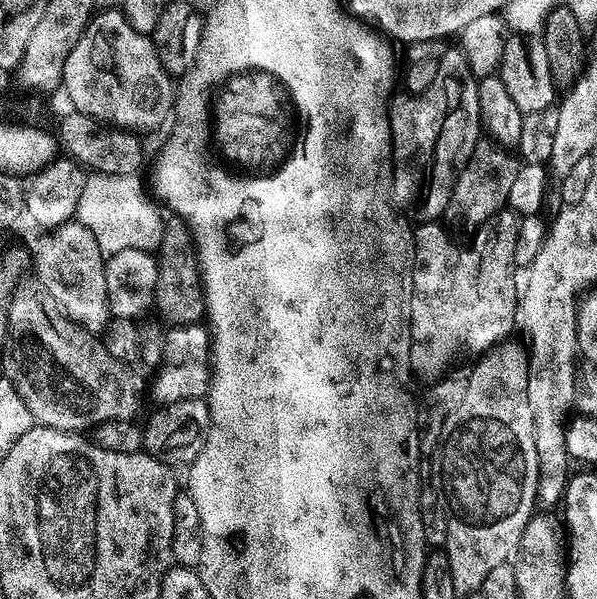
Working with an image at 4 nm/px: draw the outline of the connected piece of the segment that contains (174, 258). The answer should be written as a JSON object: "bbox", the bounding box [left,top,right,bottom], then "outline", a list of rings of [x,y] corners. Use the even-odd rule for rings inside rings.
{"bbox":[154,214,206,325],"outline":[[[173,214],[165,217],[162,225],[162,241],[156,249],[158,261],[158,286],[154,295],[154,308],[164,319],[167,325],[196,324],[206,316],[206,291],[202,289],[202,274],[198,266],[198,257],[194,247],[194,236],[190,227],[183,222],[182,217]]]}

